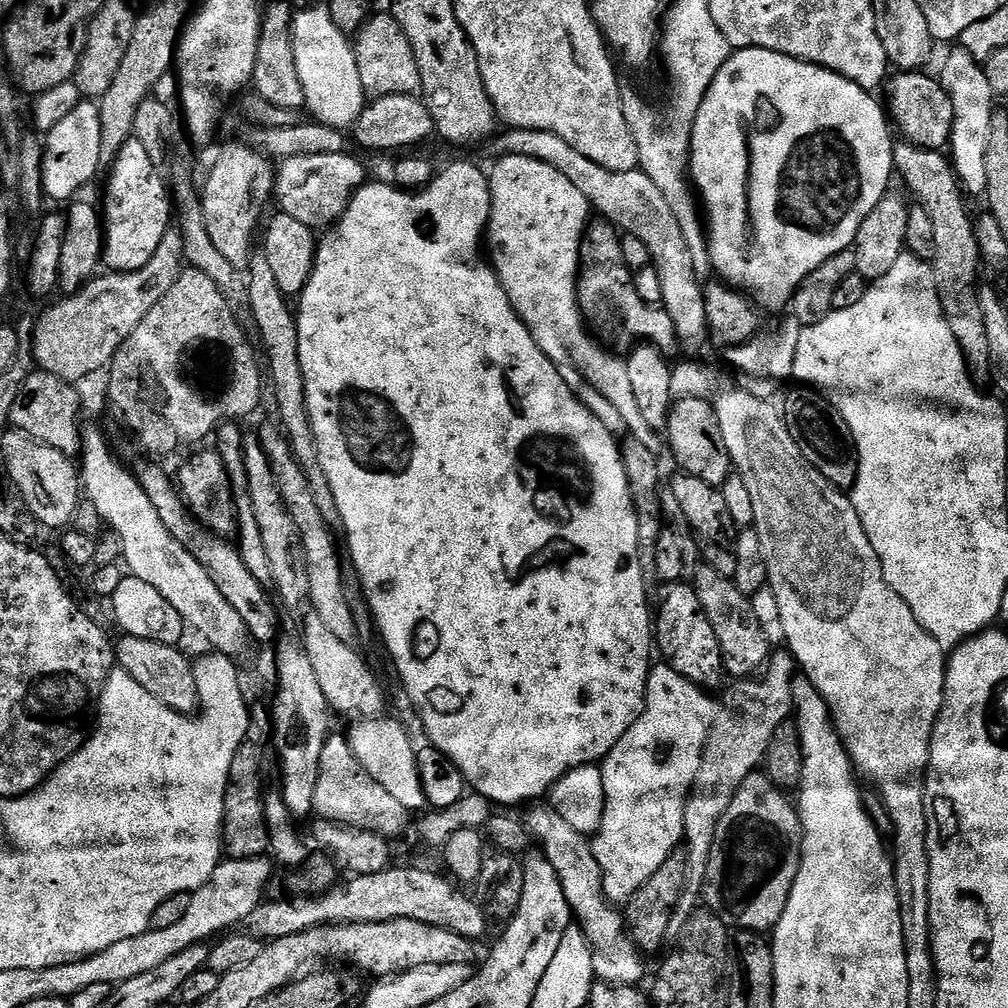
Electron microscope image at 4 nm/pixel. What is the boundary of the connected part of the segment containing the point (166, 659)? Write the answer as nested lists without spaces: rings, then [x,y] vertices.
[[[124,634],[115,641],[116,663],[124,669],[142,690],[150,690],[158,702],[170,706],[170,710],[192,714],[200,708],[200,691],[198,690],[197,671],[193,661],[175,644],[150,642],[146,638],[134,638]]]

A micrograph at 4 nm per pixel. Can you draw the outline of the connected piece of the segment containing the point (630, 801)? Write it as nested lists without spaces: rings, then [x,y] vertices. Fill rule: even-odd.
[[[660,662],[649,671],[644,710],[630,730],[603,757],[600,773],[606,790],[606,806],[600,829],[591,837],[592,854],[601,868],[604,895],[612,902],[627,902],[636,891],[662,866],[684,839],[684,808],[688,793],[698,774],[706,738],[716,720],[718,704],[698,684],[691,684],[667,664]]]

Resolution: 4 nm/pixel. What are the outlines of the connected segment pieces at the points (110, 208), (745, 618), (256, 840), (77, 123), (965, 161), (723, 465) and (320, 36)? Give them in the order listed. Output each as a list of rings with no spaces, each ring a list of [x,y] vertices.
[[[130,139],[122,148],[110,169],[108,193],[102,203],[102,227],[104,229],[103,263],[113,272],[142,270],[154,250],[158,250],[162,238],[170,231],[168,219],[173,219],[174,208],[170,203],[169,185],[154,170],[150,154],[142,142]]]
[[[702,566],[696,572],[694,587],[698,602],[702,602],[702,610],[706,610],[706,618],[710,618],[710,626],[714,626],[714,634],[718,634],[725,673],[732,678],[755,677],[767,665],[770,645],[754,614],[751,599],[738,590],[735,580],[707,566]]]
[[[253,711],[251,723],[243,742],[238,746],[234,766],[230,766],[230,778],[224,803],[224,834],[222,848],[229,860],[255,860],[268,852],[268,827],[264,813],[264,759],[270,756],[272,721],[269,713]]]
[[[82,100],[66,114],[54,130],[46,134],[43,160],[43,186],[45,195],[52,201],[71,201],[94,176],[101,171],[102,126],[99,105]]]
[[[963,50],[955,51],[949,54],[944,69],[938,72],[939,82],[946,94],[950,94],[950,102],[954,106],[950,159],[964,192],[969,197],[980,198],[986,190],[986,145],[990,142],[990,118],[994,111],[994,97],[983,67],[970,54]]]
[[[692,397],[675,401],[668,414],[666,435],[672,447],[672,456],[680,467],[677,469],[683,475],[702,478],[702,482],[717,486],[723,486],[733,475],[732,459],[726,450],[722,426],[718,426],[718,414],[711,399]]]
[[[327,7],[308,8],[305,12],[296,12],[293,15],[290,25],[290,35],[292,38],[292,53],[298,66],[298,76],[304,87],[304,102],[307,111],[312,111],[317,121],[326,125],[327,128],[337,130],[351,129],[356,120],[364,113],[366,107],[366,97],[362,78],[358,78],[358,62],[353,45],[344,37],[344,32],[335,24],[333,13]]]

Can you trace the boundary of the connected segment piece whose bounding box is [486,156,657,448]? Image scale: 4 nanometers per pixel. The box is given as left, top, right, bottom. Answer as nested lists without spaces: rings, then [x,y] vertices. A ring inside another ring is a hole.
[[[501,156],[495,162],[497,164],[493,166],[492,172],[490,168],[492,209],[486,229],[486,252],[518,318],[522,318],[530,334],[534,334],[534,342],[538,342],[538,346],[557,366],[572,364],[584,376],[586,382],[594,386],[622,414],[631,439],[638,441],[642,446],[652,448],[657,433],[650,426],[646,426],[646,418],[642,418],[642,410],[638,410],[638,398],[634,395],[634,385],[630,382],[627,359],[613,354],[595,335],[590,334],[584,317],[580,315],[576,290],[581,265],[580,244],[590,227],[588,200],[582,194],[582,190],[571,184],[566,174],[558,174],[558,170],[546,162],[521,156]]]

